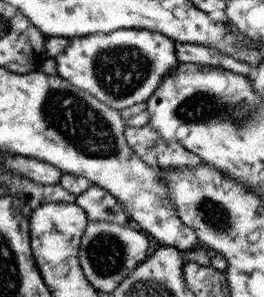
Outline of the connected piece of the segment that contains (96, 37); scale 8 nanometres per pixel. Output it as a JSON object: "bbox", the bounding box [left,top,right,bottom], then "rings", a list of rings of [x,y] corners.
{"bbox":[53,29,178,110],"rings":[[[117,29],[109,33],[69,37],[65,51],[55,55],[53,60],[57,76],[116,110],[147,101],[159,87],[159,81],[178,63],[173,40],[146,29]]]}

